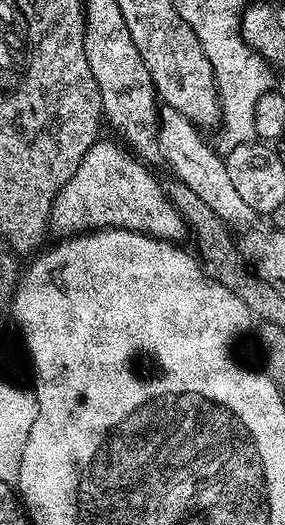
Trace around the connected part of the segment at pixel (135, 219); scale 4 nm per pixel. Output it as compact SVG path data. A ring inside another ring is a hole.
M96 141L92 145L89 153L85 153L81 165L77 165L77 173L73 173L73 177L69 177L69 181L65 181L57 193L51 206L50 230L56 231L56 236L70 237L116 227L126 231L140 231L155 239L187 239L187 223L167 198L164 184L159 184L138 163L140 160L134 154L122 146L119 148L113 143L103 142Z

